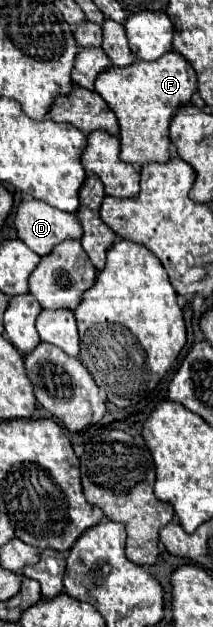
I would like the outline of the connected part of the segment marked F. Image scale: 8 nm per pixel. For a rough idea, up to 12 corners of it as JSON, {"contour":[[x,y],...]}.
{"contour":[[177,53],[109,67],[95,91],[121,125],[121,159],[171,159],[169,125],[197,91]]}

